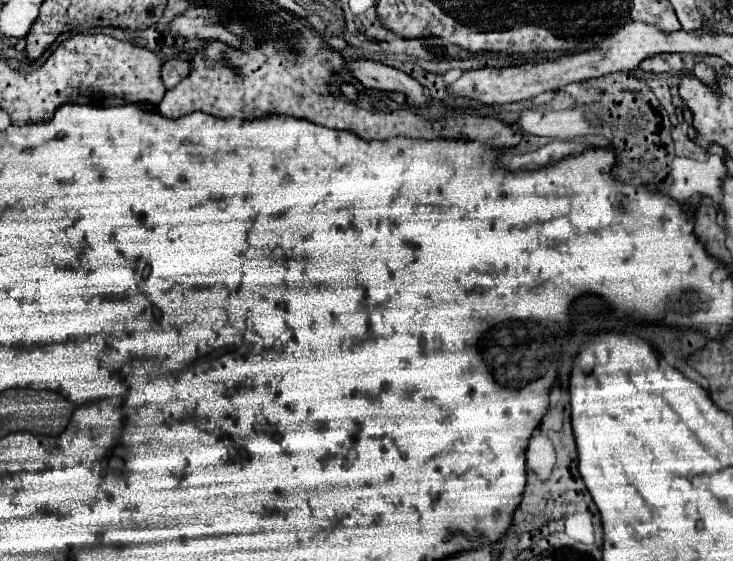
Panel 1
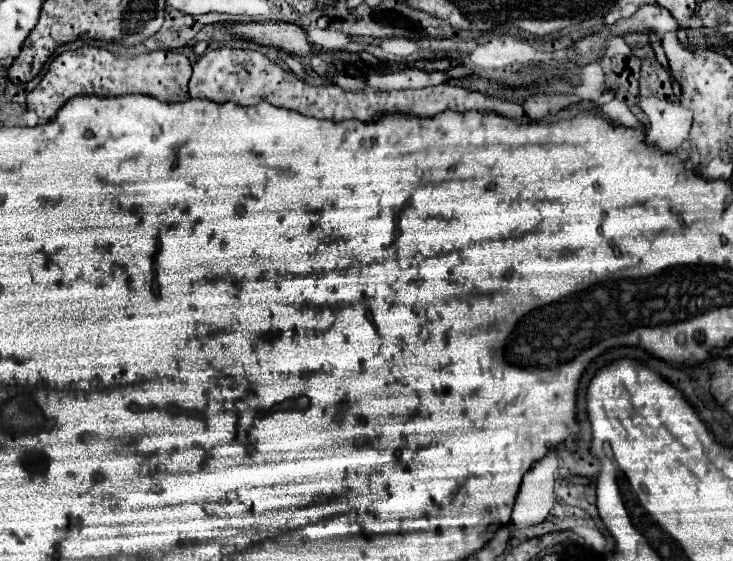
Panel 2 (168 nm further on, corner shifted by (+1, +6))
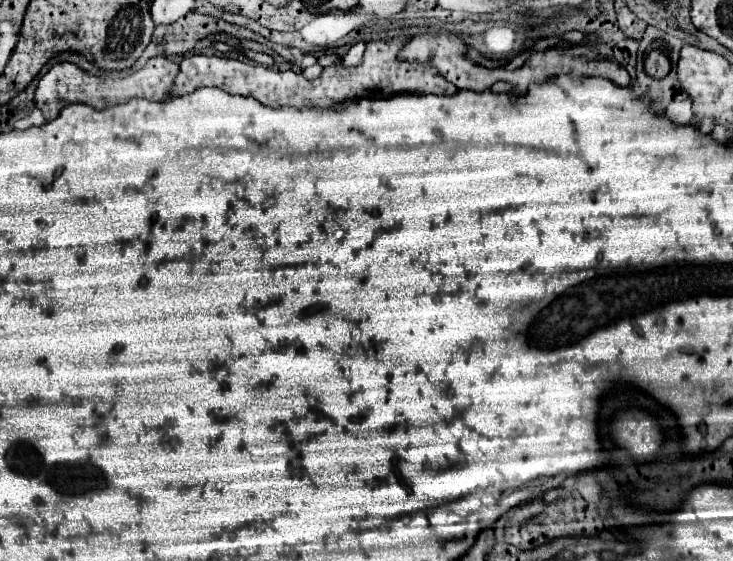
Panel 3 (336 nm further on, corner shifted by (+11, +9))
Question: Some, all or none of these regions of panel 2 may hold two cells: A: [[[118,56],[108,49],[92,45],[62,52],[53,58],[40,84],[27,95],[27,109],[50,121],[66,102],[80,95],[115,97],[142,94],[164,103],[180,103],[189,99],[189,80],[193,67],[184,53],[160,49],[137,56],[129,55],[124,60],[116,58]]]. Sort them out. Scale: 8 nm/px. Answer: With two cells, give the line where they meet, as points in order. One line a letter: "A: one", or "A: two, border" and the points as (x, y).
A: one

